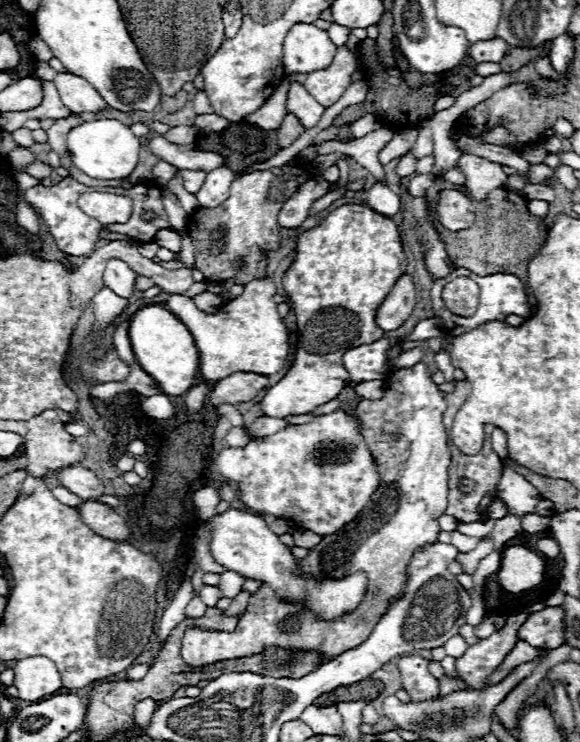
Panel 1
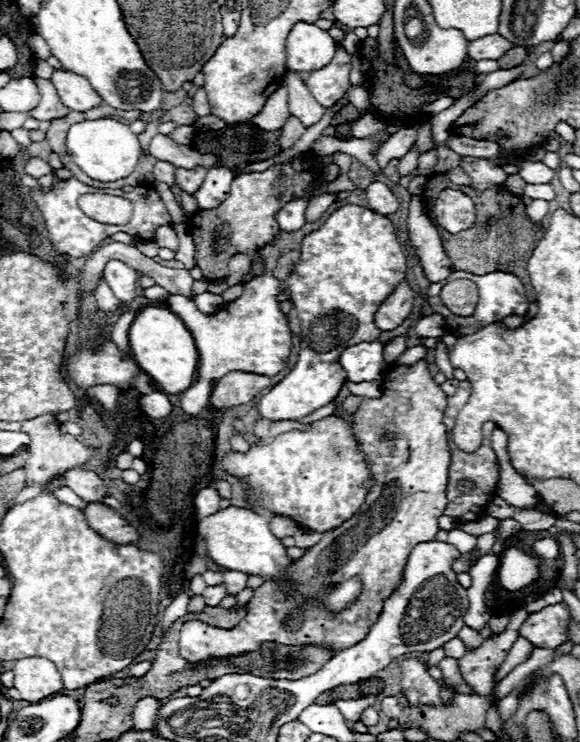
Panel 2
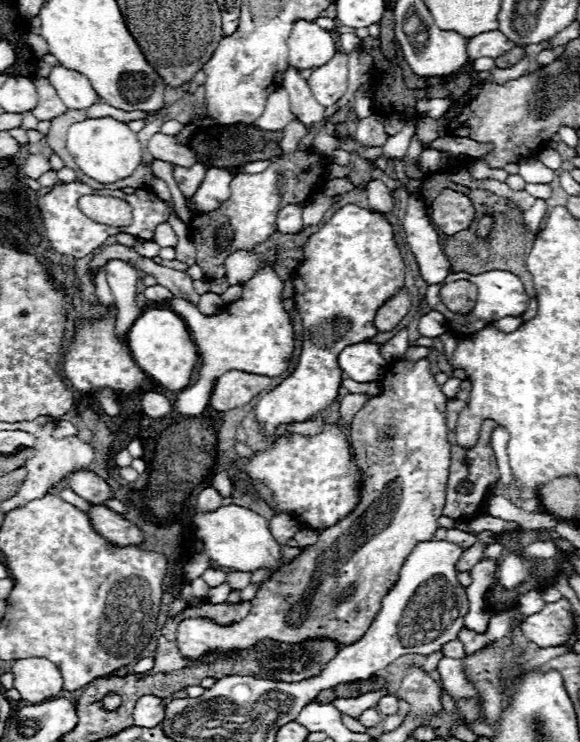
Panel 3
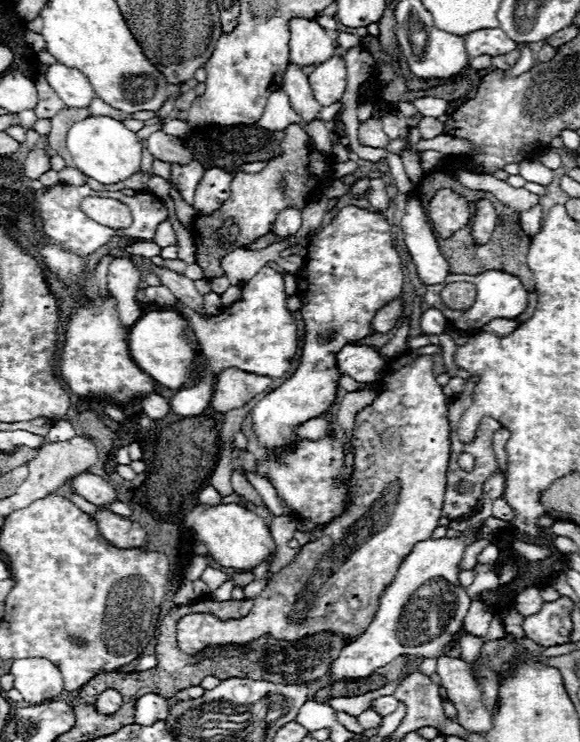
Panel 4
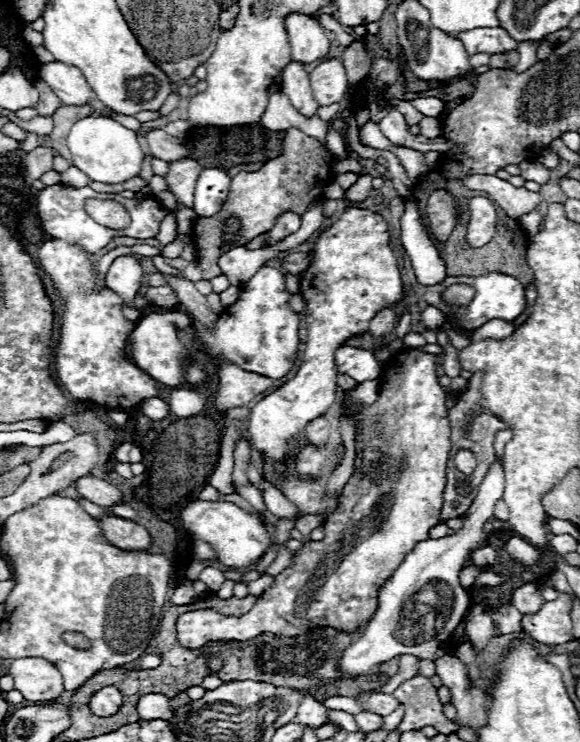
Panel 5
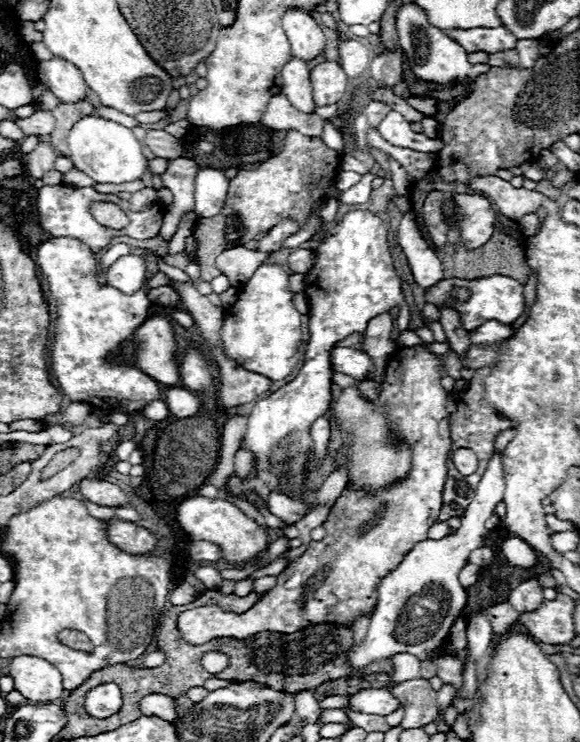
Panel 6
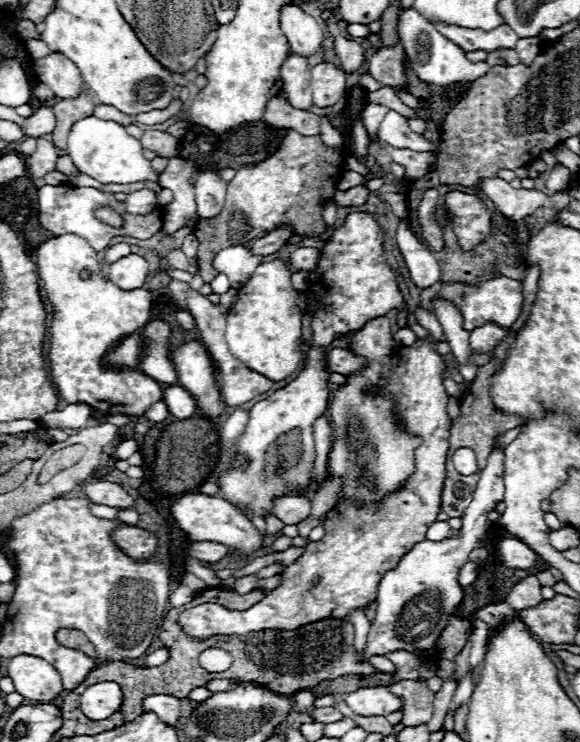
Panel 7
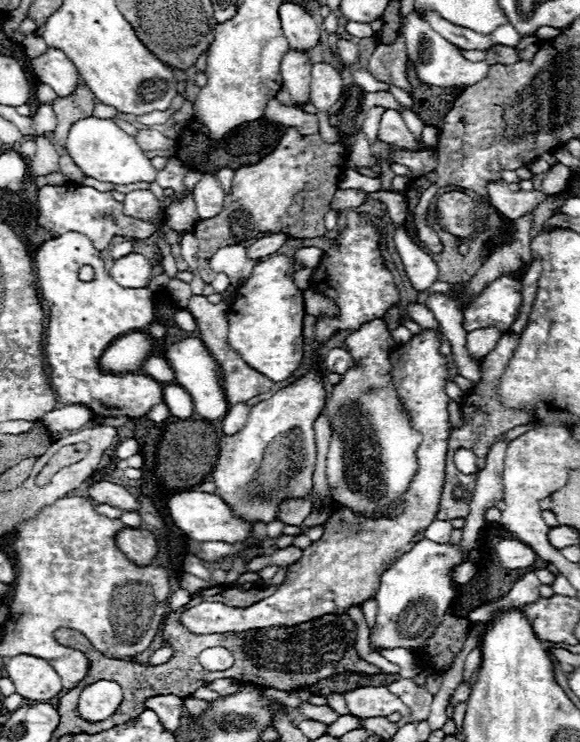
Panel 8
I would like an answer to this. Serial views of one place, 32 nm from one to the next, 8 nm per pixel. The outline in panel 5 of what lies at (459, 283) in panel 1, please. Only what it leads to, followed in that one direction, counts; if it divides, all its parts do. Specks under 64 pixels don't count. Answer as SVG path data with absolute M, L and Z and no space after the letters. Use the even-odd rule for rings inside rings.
M452 284L446 294L444 294L444 300L448 304L470 304L474 296L474 290L472 286L466 286L466 284Z

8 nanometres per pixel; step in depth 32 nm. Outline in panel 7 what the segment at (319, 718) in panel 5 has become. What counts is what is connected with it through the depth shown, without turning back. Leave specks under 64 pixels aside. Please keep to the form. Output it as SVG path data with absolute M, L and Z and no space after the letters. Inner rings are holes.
M300 690L300 692L296 694L296 712L304 714L304 710L306 710L308 706L314 706L312 700L314 700L314 696L312 696L310 690Z

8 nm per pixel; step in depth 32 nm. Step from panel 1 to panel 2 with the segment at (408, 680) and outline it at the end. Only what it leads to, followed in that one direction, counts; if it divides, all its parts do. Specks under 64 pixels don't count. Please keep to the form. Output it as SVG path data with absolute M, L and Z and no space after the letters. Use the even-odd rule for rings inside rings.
M418 660L402 664L402 694L410 706L440 706L440 684Z

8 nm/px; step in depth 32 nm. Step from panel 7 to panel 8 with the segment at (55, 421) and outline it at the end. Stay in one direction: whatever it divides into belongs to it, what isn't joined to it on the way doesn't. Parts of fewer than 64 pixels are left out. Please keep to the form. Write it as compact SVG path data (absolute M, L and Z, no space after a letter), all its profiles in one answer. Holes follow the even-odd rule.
M64 406L42 416L42 422L50 432L80 430L90 420L92 420L92 412L86 406Z

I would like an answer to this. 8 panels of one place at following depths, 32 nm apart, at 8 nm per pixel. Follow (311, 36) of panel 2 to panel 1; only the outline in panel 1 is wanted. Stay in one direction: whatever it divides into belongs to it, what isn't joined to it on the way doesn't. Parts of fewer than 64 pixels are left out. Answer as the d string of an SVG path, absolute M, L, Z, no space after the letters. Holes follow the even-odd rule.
M294 24L284 40L284 68L288 74L308 74L328 68L334 54L334 42L326 30L320 30L314 24Z

